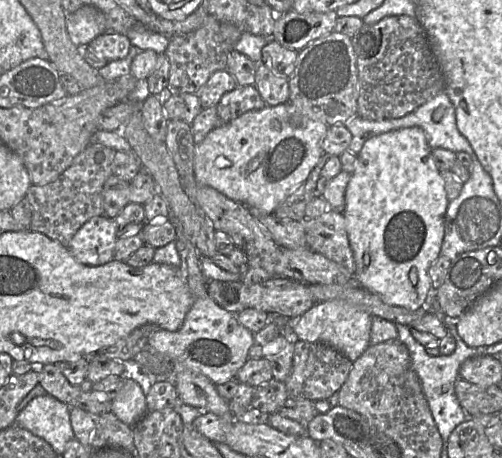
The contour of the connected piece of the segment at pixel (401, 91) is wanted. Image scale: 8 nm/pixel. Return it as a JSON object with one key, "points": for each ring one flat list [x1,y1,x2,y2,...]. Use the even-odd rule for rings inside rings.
{"points":[[388,16,363,27,352,37,358,69,358,115,367,120,397,119,445,91,445,79,429,39,416,17]]}

